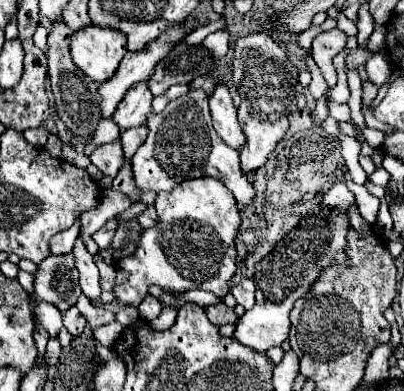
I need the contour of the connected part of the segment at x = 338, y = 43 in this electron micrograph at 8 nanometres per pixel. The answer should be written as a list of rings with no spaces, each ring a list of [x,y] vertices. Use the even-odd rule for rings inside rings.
[[[341,29],[319,33],[313,39],[313,47],[311,47],[313,61],[321,69],[329,87],[335,87],[335,83],[337,83],[337,73],[335,73],[335,67],[333,67],[331,59],[345,49],[345,43],[347,43],[347,35]]]

